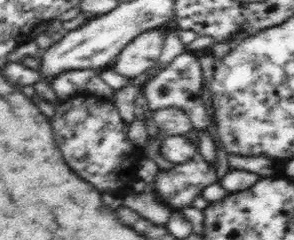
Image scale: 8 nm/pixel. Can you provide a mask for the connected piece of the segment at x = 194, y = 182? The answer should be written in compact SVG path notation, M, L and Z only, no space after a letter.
M197 154L195 158L191 158L189 161L175 163L171 169L159 169L154 182L154 191L157 193L159 200L169 204L172 210L181 211L189 206L195 197L201 196L205 187L217 182L217 166L209 164Z

